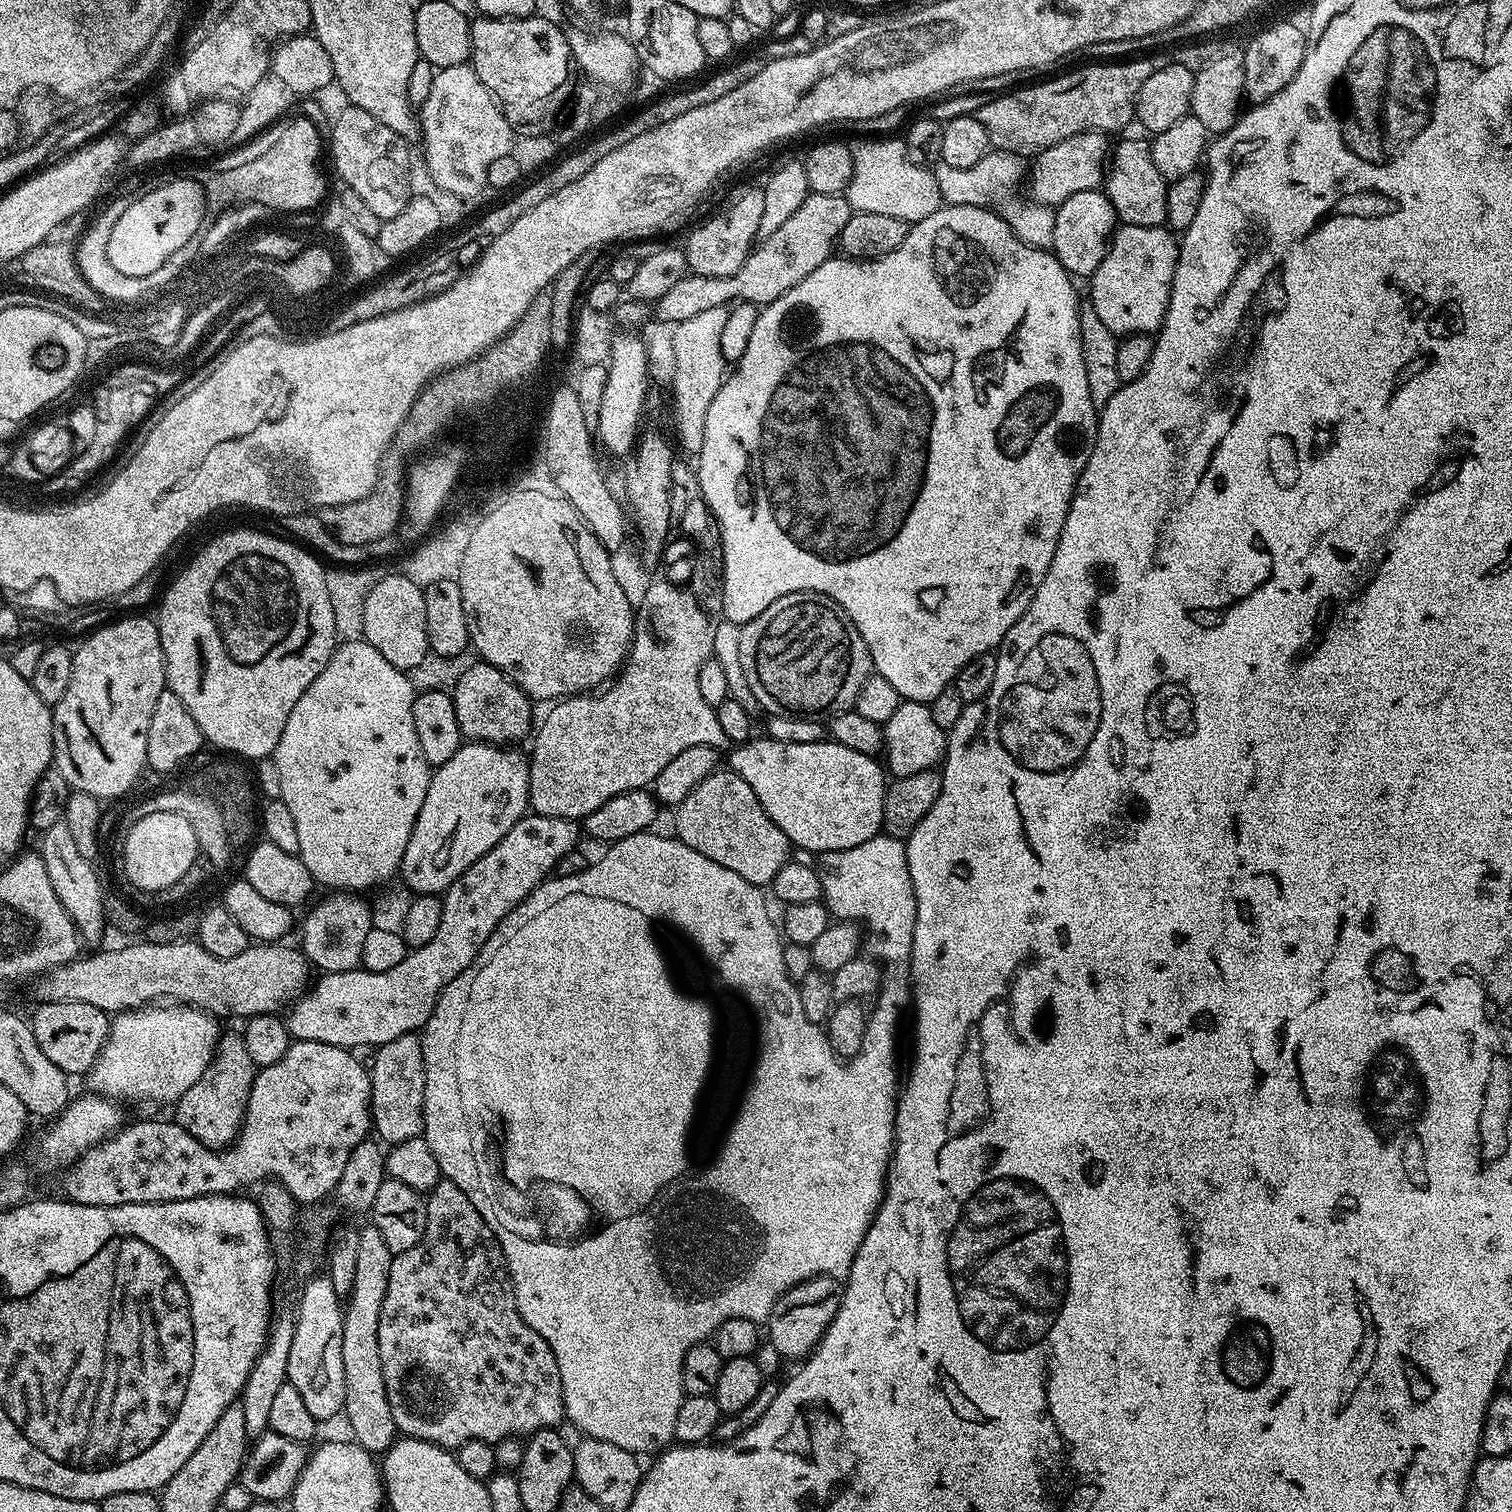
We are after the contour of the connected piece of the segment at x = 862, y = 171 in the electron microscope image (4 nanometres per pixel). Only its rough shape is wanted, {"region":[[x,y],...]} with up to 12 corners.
{"region":[[903,139],[855,145],[853,213],[930,218],[936,173]]}

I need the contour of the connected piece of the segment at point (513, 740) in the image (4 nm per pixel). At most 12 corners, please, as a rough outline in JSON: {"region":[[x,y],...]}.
{"region":[[475,662],[450,695],[465,741],[516,746],[533,701]]}

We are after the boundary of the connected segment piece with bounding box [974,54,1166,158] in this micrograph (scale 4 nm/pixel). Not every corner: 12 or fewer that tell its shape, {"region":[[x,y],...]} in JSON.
{"region":[[1140,54],[988,98],[974,112],[1001,152],[1032,158],[1083,132],[1120,132]]}

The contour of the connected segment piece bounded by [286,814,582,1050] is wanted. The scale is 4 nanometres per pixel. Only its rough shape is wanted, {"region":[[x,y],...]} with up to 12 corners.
{"region":[[525,814],[443,893],[394,970],[323,973],[292,1040],[357,1050],[419,1033],[498,922],[579,845]]}

